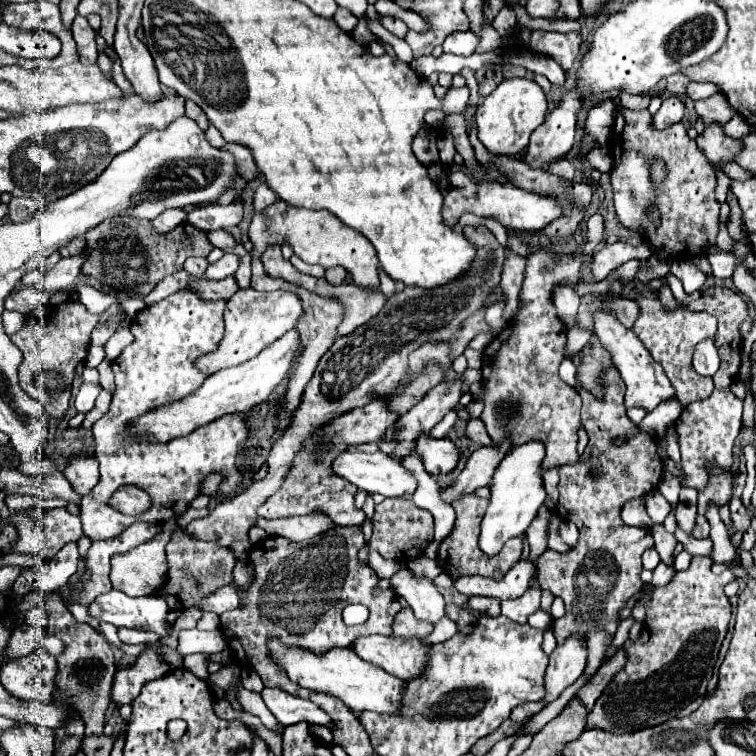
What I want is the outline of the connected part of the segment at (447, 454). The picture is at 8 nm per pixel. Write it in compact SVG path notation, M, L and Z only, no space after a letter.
M425 434L425 438L421 438L421 442L417 442L415 452L423 456L425 470L431 476L449 474L459 464L459 448L447 438L433 440L433 438L429 438L429 434Z

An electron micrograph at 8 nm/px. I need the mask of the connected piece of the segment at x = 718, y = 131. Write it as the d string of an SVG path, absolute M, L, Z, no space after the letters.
M717 124L705 128L705 134L697 138L697 146L701 146L709 162L715 162L717 166L721 166L723 160L733 160L735 154L741 150L741 142L727 138L723 134L723 128Z

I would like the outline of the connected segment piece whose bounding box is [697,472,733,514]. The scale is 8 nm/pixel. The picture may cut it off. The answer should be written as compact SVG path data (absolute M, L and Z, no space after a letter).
M723 472L719 474L717 482L711 482L704 490L698 492L698 514L704 514L711 504L721 507L728 502L732 495L732 478L732 474Z

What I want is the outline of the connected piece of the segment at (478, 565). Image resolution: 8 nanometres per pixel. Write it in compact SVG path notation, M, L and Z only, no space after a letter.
M475 494L459 498L457 502L453 502L453 508L457 512L457 522L455 522L453 532L441 542L439 556L437 556L437 564L449 576L473 576L473 574L479 574L479 576L489 576L489 578L501 578L501 576L507 574L509 568L513 568L519 562L523 551L523 536L511 538L503 546L501 554L497 554L497 558L485 558L485 554L481 554L481 548L477 546L477 538L479 538L479 524L481 524L481 518L485 514L485 506L487 506L487 500L477 498Z

